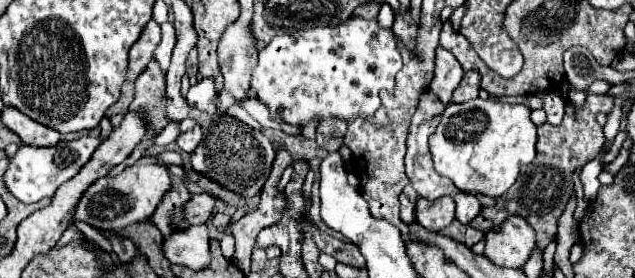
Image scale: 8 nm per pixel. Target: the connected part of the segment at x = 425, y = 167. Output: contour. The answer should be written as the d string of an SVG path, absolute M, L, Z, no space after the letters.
M425 88L421 92L421 98L419 98L419 106L417 106L417 112L413 114L413 120L411 120L411 126L409 126L409 140L407 140L407 156L405 156L405 172L411 180L411 186L415 188L415 192L427 200L437 200L441 196L451 196L457 188L451 184L451 180L439 176L439 172L433 170L433 164L431 164L431 150L429 150L429 136L435 132L441 116L443 116L443 110L445 110L445 104L439 100L439 96L435 96L429 88Z

